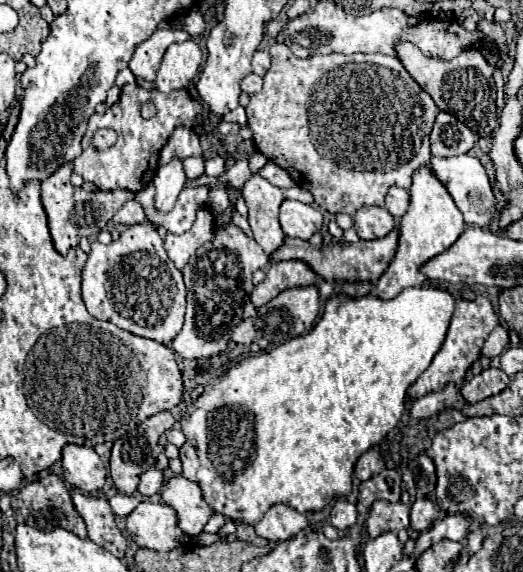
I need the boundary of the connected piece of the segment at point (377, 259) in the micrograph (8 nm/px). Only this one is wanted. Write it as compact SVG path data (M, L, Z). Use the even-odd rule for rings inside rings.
M392 230L388 236L378 238L378 240L360 240L356 244L348 244L348 242L336 242L330 246L312 246L306 240L300 238L284 238L284 244L280 248L276 248L272 252L272 262L282 262L282 260L300 260L304 264L308 264L318 278L322 280L348 280L348 282L360 282L360 280L372 280L376 282L382 272L386 270L386 266L390 264L392 256L396 254L396 240L398 240L398 232Z

